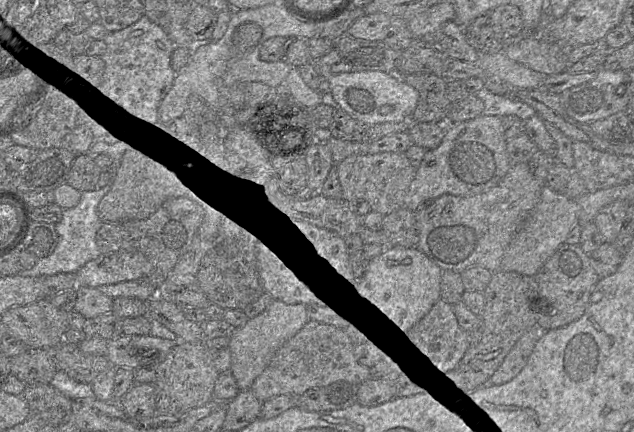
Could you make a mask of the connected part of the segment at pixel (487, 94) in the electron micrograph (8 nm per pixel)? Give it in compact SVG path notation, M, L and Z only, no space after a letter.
M485 87L476 95L484 102L484 111L482 115L498 117L514 115L526 121L531 116L537 114L528 104L497 95Z

